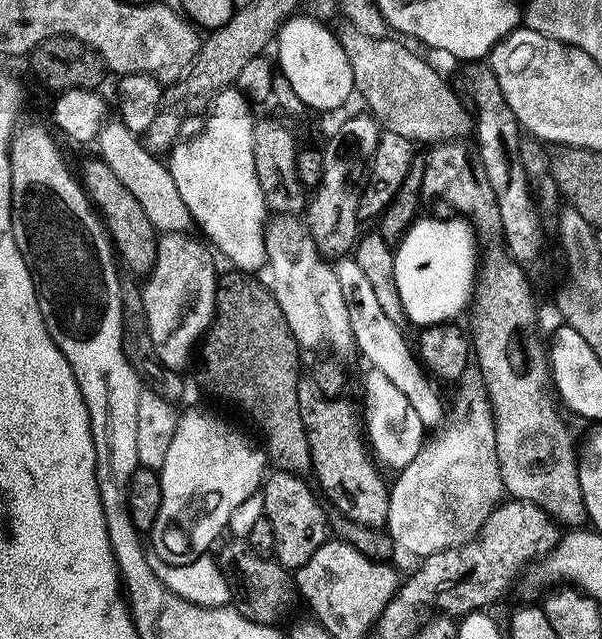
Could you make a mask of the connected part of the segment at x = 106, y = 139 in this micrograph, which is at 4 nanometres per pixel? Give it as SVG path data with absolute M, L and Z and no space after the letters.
M108 119L99 129L98 144L98 159L104 160L109 170L113 170L113 174L117 174L119 181L129 189L129 194L141 202L141 210L145 210L145 215L149 217L149 222L153 222L155 229L164 234L187 232L191 228L189 226L192 226L193 219L177 192L168 165L158 155L148 152L144 148L144 141L128 130L122 120Z

